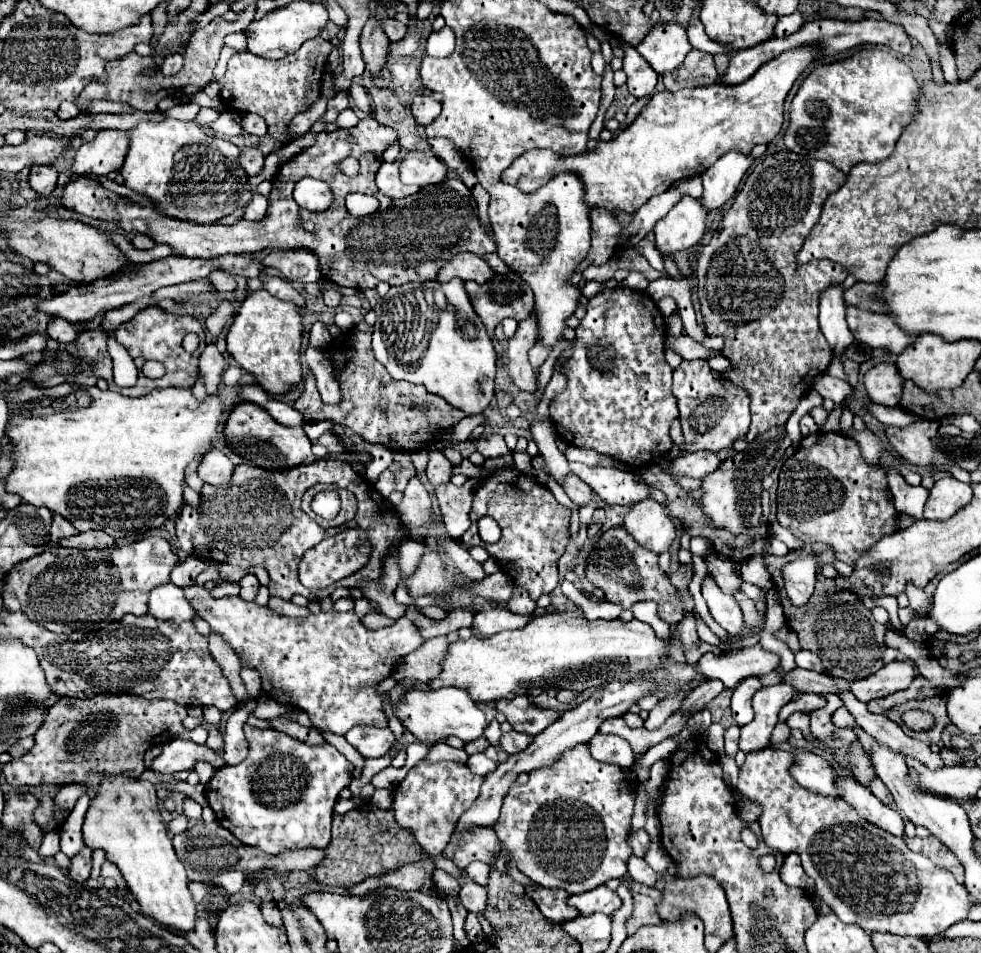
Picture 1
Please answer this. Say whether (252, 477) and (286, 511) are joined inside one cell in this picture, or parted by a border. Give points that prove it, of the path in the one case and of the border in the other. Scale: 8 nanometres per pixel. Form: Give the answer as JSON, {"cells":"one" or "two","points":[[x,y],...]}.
{"cells":"one","points":[[272,491]]}

